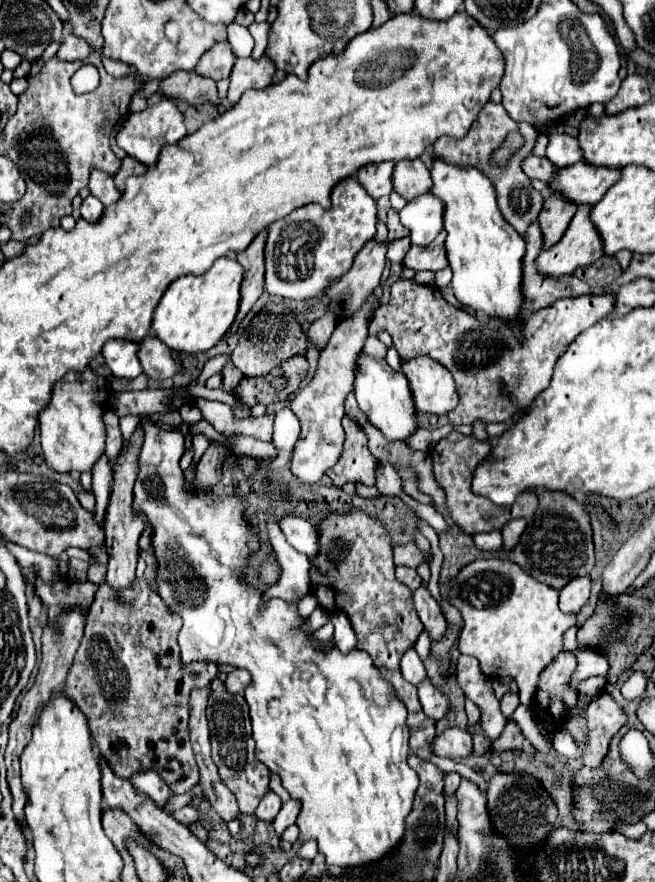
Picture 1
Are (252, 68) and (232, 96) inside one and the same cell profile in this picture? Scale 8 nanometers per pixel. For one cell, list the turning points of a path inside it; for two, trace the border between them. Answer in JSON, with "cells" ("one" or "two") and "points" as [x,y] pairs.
{"cells":"one","points":[[234,94]]}

